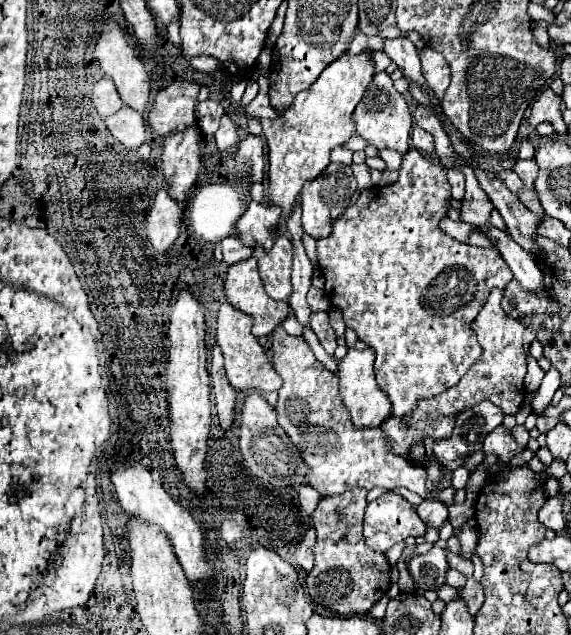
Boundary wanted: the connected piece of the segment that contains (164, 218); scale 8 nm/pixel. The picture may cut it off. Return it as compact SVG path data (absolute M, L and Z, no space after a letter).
M166 186L158 190L152 208L148 208L149 213L144 216L144 236L147 233L148 244L152 244L156 252L168 252L178 238L183 210L182 204L168 194Z

